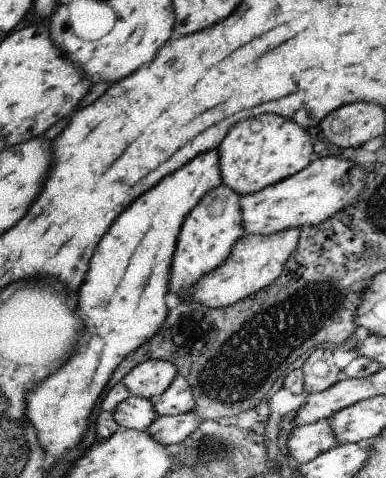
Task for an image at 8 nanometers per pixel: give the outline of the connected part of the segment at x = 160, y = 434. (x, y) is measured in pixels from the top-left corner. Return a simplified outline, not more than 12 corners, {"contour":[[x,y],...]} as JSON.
{"contour":[[193,411],[157,417],[145,433],[163,447],[179,445],[199,425]]}

